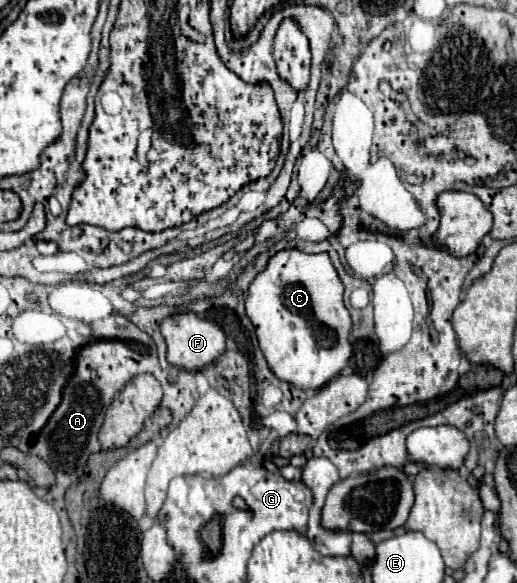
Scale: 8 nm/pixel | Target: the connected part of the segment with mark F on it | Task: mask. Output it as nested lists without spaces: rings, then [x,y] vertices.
[[[181,312],[181,314],[167,316],[159,328],[161,328],[161,334],[167,344],[167,360],[173,366],[179,366],[185,370],[201,370],[203,366],[211,364],[225,350],[223,330],[215,322],[201,318],[193,312]]]

